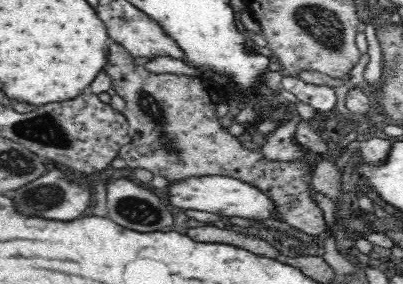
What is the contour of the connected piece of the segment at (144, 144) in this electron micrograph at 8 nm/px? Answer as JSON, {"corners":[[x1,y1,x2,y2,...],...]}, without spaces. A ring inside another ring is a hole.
{"corners":[[109,38,109,42,107,42,107,50,109,50,109,54,107,54,107,66,105,66,105,74,107,74,107,78,111,78,111,84,113,84,113,88,117,90,117,94,125,100,125,104,127,104,127,108,125,108,125,116,127,116,127,120,129,120,129,128,131,128,131,138,133,138,133,142,131,142,131,150,125,150,125,152,129,152,129,156,127,158,135,158,135,152,137,150,147,150,147,152,143,152,141,156,137,154,137,158,139,160,135,160,135,162,127,162,131,168,145,168,145,170,149,170,149,172,153,172,153,174,157,174,157,176,163,176,163,178,169,178,169,182,175,178,175,180,179,180,179,178,187,178,187,176,199,176,199,178,207,178,207,176,229,176,229,178,237,178,237,180,243,180,243,182,247,182,247,184,253,184,253,186,257,186,257,188,261,188,277,206,279,206,279,220,283,220,283,222,287,222,287,224,291,224,291,226,295,226,295,228,299,228,299,230,303,230,303,232,307,232,309,236,321,236,329,226,325,224,325,220,323,220,323,212,321,212,321,208,315,204,315,200,313,200,313,196,309,194,309,186,307,186,307,182,309,182,309,174,305,174,305,166,303,166,303,162,273,162,273,160,267,160,265,156,263,156,263,152,251,152,251,150,247,150,247,148,243,148,243,144,235,138,235,136,231,136,227,130,223,130,223,128,219,128,219,120,215,118,215,114,213,114,213,108,217,106,217,104,221,104,221,102,225,102,225,96,227,96,227,92,225,90,221,90,217,84,213,84,213,82,209,82,209,80,205,80,203,76,183,76,183,74,155,74,155,72,149,72,145,66,139,66,139,64,135,64,135,58,133,56,129,56,129,52,121,46,121,44,117,44,115,40,111,40]]}

